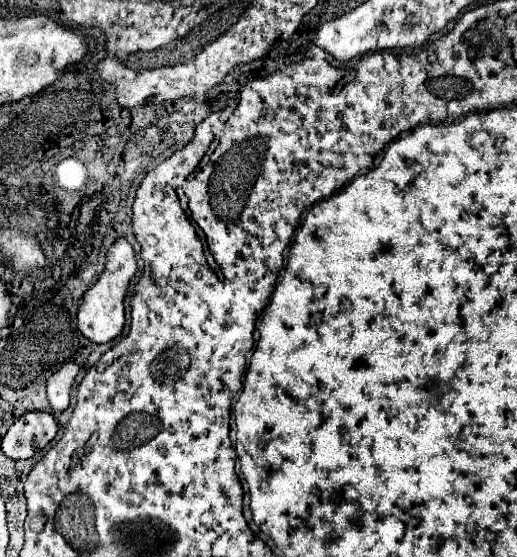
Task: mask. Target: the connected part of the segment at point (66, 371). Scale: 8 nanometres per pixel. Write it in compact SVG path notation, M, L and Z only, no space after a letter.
M68 362L58 372L54 372L48 380L48 400L54 412L64 412L70 404L70 388L78 374L78 364Z

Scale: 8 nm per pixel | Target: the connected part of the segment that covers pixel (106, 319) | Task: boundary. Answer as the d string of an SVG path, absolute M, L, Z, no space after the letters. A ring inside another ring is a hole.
M118 238L108 250L104 272L100 274L98 282L84 294L80 310L78 310L78 328L88 340L92 340L96 344L108 344L120 336L124 322L126 322L124 298L126 298L130 280L134 278L136 270L138 270L138 264L136 264L136 256L134 256L132 246L124 238Z

